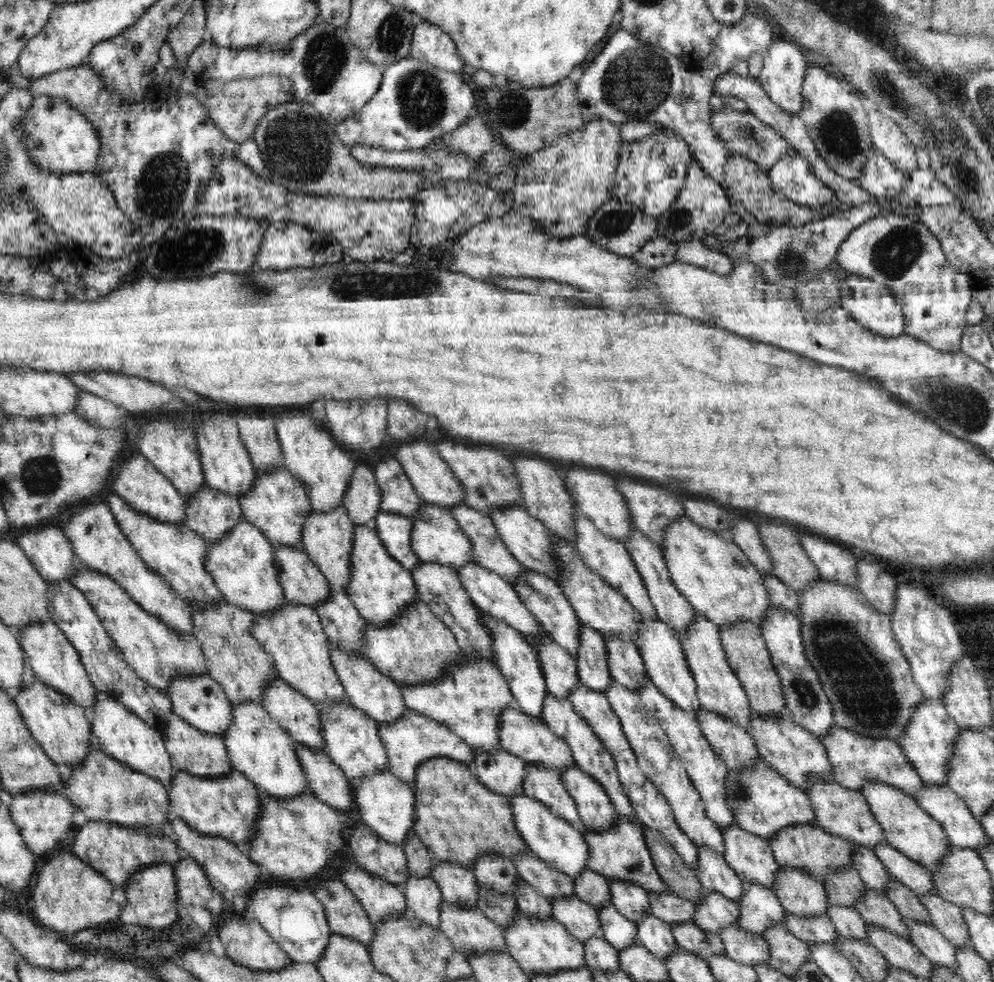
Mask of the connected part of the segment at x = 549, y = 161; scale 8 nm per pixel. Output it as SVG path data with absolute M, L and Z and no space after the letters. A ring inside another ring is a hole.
M608 119L583 123L568 136L556 139L552 146L536 151L517 170L511 208L542 223L554 239L585 235L594 211L613 198L608 192L625 143L620 127Z

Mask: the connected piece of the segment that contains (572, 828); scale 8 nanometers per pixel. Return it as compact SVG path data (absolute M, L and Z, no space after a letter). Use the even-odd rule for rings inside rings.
M524 793L510 796L511 809L518 832L529 850L542 861L566 873L568 876L577 877L584 867L587 867L588 843L576 825L566 822L560 815L553 813L544 803L526 796Z

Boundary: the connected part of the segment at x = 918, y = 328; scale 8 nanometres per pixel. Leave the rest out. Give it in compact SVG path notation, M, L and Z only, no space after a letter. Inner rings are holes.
M892 212L868 219L852 230L835 259L844 275L860 275L890 288L902 305L906 334L936 350L961 350L962 333L967 325L965 314L974 300L975 287L969 276L950 267L940 241L915 216L903 217Z

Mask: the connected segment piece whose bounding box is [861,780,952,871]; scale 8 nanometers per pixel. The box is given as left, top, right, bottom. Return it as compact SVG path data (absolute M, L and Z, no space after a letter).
M870 780L862 788L863 797L868 803L873 816L884 831L886 842L908 858L933 871L939 860L950 850L950 841L939 822L936 822L921 806L917 805L912 795L904 794L884 782Z

